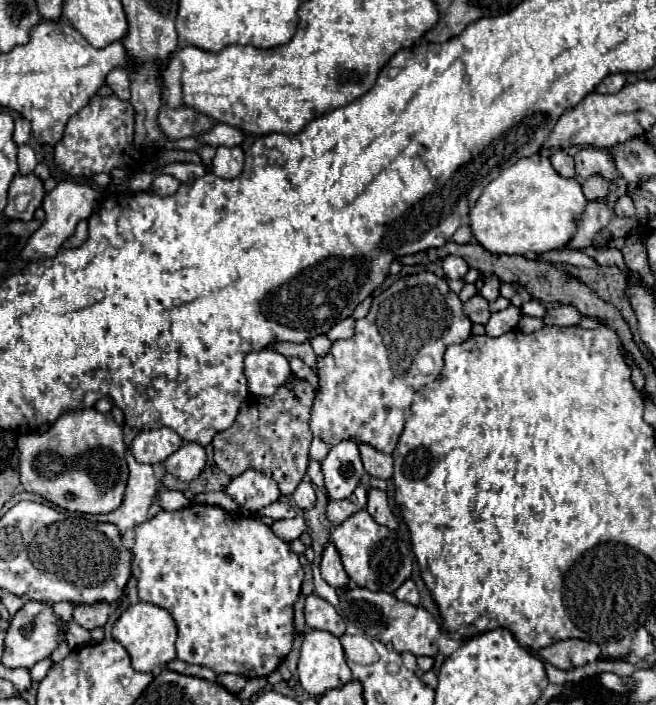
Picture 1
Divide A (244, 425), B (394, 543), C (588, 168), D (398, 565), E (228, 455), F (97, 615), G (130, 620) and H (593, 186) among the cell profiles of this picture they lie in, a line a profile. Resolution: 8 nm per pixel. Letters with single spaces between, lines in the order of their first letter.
A E
B D
C
F
G
H

